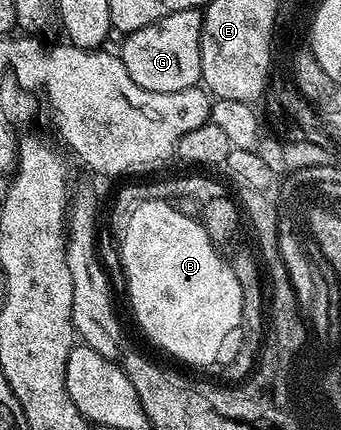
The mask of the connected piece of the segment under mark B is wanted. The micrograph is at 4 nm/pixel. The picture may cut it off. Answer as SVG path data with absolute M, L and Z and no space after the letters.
M148 199L138 203L124 220L125 232L119 236L122 269L127 280L127 294L133 299L157 299L157 315L145 315L141 323L151 342L173 343L173 355L193 367L209 367L221 354L221 348L236 332L243 309L243 293L228 258L220 255L207 237L205 226L184 215L180 206L166 199Z

